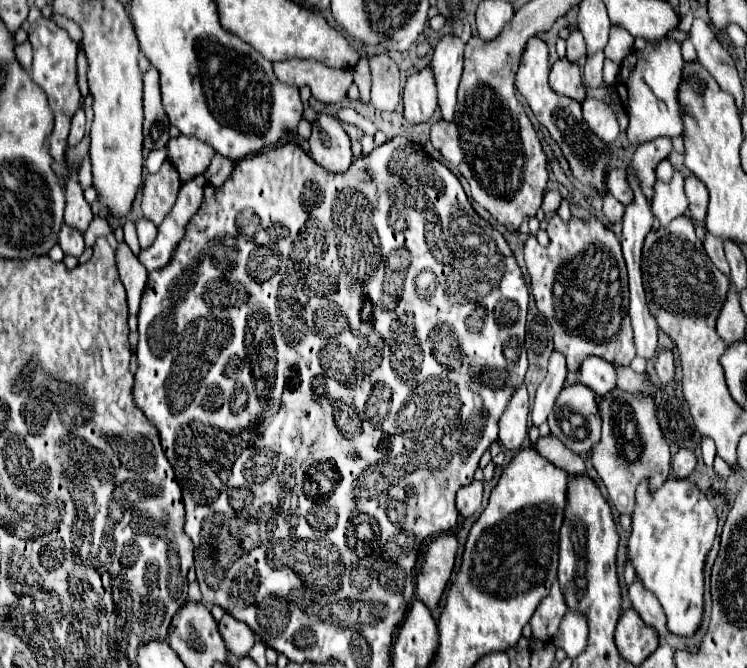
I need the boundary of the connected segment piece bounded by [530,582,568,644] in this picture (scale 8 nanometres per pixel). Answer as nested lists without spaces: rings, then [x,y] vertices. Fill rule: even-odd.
[[[558,582],[552,584],[550,594],[540,602],[538,610],[534,612],[530,626],[532,626],[532,634],[536,640],[540,642],[552,642],[558,628],[560,628],[560,620],[564,618],[564,614],[568,612],[568,606],[564,604],[564,594]]]

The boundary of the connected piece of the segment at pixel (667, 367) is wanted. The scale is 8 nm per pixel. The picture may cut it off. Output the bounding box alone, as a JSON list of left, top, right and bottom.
[656,350,676,388]

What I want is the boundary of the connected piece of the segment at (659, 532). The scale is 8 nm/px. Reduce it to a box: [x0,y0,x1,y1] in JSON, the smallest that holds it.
[628,478,716,636]

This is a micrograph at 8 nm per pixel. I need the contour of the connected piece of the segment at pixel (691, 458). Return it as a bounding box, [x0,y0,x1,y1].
[672,450,696,478]

